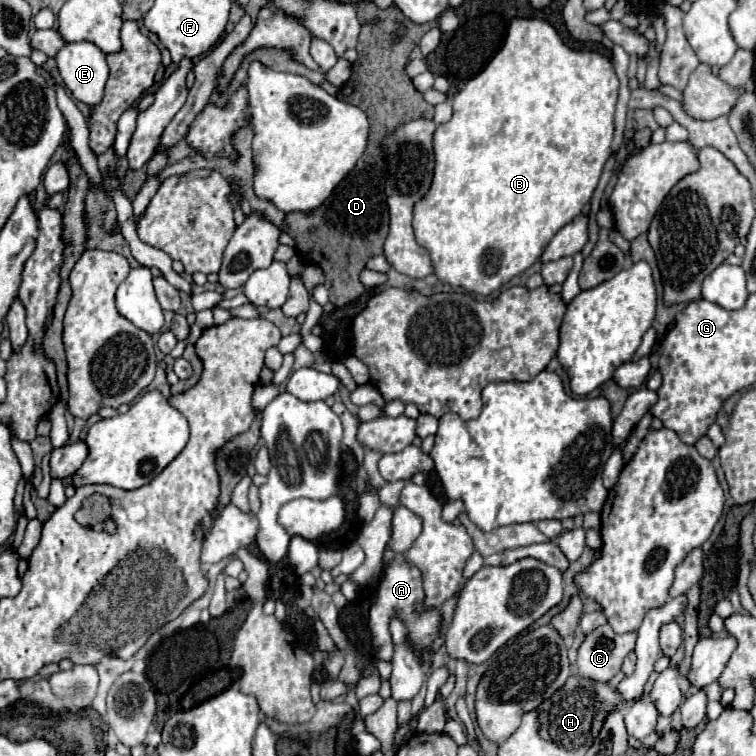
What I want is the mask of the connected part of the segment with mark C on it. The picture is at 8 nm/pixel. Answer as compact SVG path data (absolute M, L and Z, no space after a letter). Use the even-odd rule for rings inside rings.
M610 624L598 626L594 632L586 634L578 648L576 676L594 682L608 682L622 666L628 652L634 650L636 632L618 634Z

